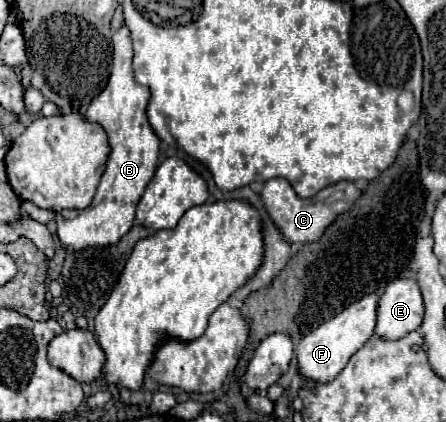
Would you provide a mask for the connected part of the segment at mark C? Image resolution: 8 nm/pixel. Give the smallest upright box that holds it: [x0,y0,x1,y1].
[260,178,360,244]

